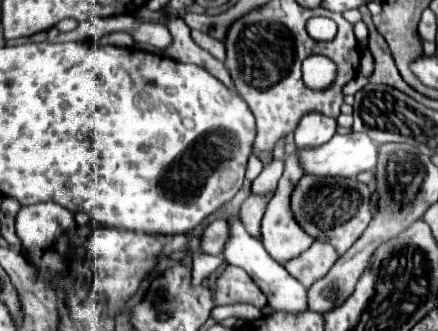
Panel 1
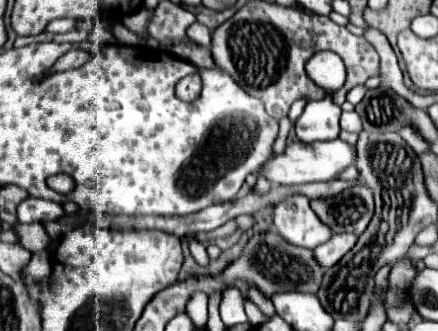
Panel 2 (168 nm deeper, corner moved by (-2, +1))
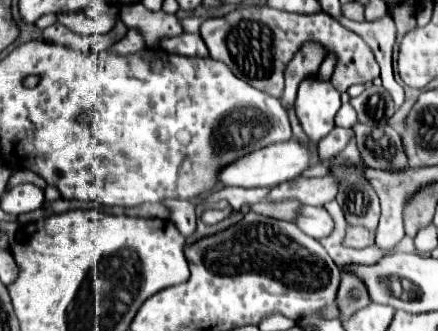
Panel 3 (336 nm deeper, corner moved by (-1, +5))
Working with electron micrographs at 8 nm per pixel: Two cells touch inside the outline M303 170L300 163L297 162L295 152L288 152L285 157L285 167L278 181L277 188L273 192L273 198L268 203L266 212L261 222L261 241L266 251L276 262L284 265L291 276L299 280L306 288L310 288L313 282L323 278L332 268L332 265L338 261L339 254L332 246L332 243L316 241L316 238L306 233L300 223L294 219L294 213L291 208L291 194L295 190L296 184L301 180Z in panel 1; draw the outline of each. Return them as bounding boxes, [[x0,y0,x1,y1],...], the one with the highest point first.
[[261,152,316,265],[284,241,339,288]]

